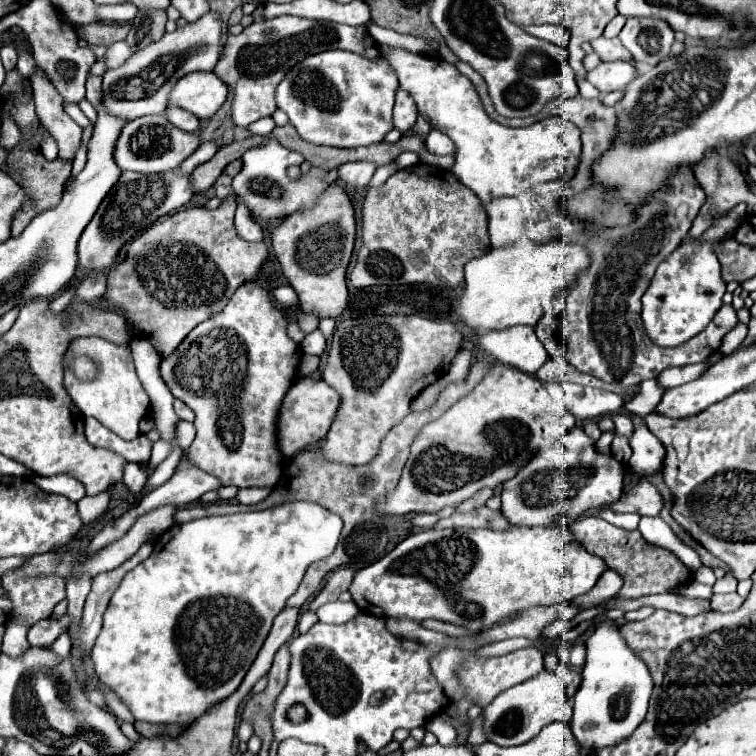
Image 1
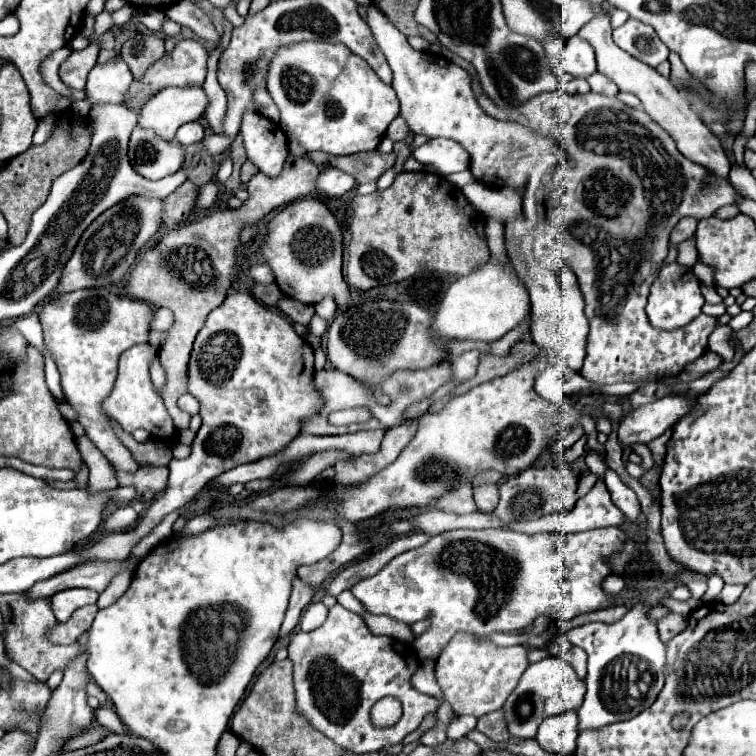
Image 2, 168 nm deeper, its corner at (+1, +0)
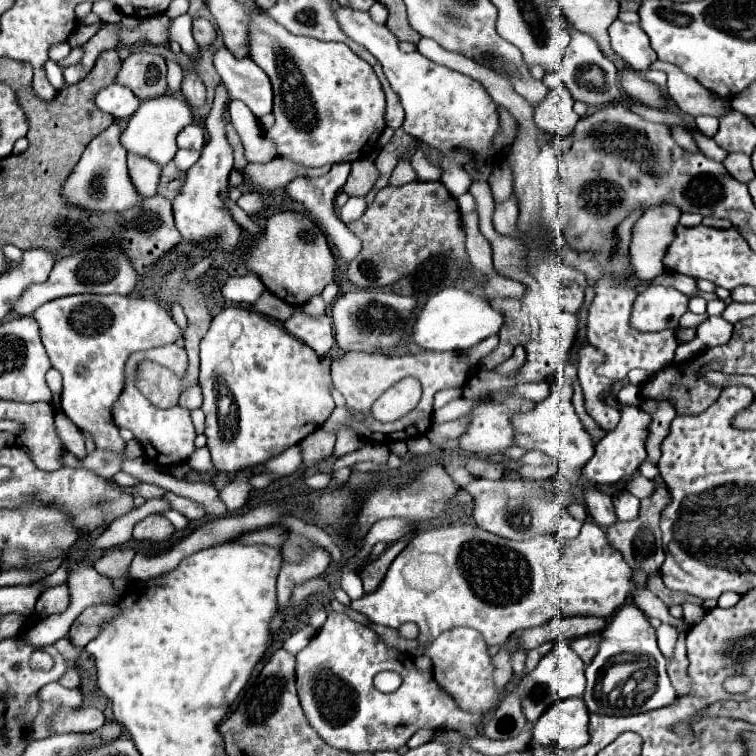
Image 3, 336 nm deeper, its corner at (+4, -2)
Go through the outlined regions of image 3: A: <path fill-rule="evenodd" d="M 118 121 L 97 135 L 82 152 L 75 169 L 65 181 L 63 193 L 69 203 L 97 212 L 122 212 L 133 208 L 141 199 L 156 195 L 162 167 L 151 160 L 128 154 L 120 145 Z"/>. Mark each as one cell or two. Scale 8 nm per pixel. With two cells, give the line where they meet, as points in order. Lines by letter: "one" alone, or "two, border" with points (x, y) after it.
A: two, border (129, 154), (126, 157), (128, 177), (137, 194), (142, 198)

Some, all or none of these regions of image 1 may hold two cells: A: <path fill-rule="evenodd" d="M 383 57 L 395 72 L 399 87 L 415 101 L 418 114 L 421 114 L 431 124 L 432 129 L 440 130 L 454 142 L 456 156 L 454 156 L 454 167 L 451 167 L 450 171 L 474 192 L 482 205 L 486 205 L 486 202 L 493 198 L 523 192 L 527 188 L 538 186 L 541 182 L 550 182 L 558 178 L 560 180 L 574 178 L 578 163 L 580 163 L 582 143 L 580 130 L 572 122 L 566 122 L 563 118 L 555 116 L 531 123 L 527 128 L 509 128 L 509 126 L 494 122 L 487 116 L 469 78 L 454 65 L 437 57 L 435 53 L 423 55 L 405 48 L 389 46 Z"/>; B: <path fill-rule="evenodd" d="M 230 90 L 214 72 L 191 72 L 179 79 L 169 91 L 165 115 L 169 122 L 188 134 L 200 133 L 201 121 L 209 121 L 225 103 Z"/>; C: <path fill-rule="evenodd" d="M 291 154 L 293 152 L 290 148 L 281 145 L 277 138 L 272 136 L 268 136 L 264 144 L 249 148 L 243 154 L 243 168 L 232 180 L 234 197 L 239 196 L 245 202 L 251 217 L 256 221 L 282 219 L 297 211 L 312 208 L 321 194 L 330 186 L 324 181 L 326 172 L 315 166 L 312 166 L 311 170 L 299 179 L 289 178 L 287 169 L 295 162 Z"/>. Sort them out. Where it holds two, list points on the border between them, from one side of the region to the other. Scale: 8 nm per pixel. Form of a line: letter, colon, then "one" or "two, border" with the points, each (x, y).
A: one
B: two, border (166, 109), (170, 106), (181, 107), (192, 113), (200, 121)
C: one

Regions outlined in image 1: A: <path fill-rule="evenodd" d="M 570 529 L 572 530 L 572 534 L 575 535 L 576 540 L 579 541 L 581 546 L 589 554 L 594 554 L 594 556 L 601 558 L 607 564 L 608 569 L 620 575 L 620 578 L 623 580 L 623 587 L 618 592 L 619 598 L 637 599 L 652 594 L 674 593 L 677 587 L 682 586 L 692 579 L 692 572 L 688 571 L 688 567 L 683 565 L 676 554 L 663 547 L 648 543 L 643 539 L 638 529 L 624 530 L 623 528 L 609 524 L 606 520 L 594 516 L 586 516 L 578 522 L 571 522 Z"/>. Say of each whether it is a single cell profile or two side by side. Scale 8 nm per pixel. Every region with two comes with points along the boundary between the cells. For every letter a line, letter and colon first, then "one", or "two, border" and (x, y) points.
A: one

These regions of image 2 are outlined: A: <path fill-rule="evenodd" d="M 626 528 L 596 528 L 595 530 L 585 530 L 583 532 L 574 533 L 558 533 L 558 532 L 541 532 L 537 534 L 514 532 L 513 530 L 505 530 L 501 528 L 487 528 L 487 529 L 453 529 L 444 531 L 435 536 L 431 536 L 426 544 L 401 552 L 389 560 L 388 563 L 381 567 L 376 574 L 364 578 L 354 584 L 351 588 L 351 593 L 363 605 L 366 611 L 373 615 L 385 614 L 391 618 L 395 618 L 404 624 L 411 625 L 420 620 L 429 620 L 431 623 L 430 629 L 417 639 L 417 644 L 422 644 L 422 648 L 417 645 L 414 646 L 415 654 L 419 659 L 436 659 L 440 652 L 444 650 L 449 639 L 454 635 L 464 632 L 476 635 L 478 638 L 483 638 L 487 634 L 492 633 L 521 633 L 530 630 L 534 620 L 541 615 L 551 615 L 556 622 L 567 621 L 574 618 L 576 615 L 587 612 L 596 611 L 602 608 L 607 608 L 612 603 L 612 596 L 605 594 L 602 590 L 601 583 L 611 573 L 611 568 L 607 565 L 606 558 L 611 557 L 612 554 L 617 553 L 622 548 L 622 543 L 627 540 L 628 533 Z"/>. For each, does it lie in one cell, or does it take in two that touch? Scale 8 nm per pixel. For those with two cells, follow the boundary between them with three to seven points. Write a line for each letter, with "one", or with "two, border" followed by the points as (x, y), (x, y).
A: one

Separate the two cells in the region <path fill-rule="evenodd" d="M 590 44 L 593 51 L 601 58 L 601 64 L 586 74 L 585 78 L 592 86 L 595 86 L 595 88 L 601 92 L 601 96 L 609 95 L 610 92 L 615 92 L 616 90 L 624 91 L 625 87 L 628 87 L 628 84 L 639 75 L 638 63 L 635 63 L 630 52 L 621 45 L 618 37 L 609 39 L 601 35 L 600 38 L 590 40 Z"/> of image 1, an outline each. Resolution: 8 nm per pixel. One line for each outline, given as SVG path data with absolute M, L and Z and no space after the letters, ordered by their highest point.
M601 35L600 38L590 40L590 44L593 51L601 58L601 63L622 61L632 63L634 67L639 68L638 63L635 63L630 52L621 45L618 37L609 39L606 36Z
M616 61L599 64L585 78L605 96L616 90L624 91L637 75L639 70L632 63Z

